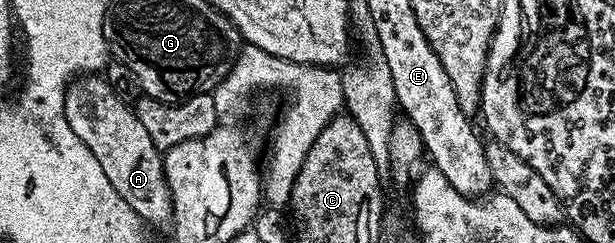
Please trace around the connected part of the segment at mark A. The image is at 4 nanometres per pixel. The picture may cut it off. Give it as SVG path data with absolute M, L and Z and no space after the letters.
M88 73L68 84L68 90L64 93L64 116L74 129L74 137L94 153L98 165L102 165L102 173L106 173L110 185L114 189L116 197L124 202L133 213L145 224L164 223L173 218L172 190L168 188L168 178L164 172L164 156L150 141L150 133L138 121L135 110L129 104L121 101L118 93L110 89L110 85L96 73Z

